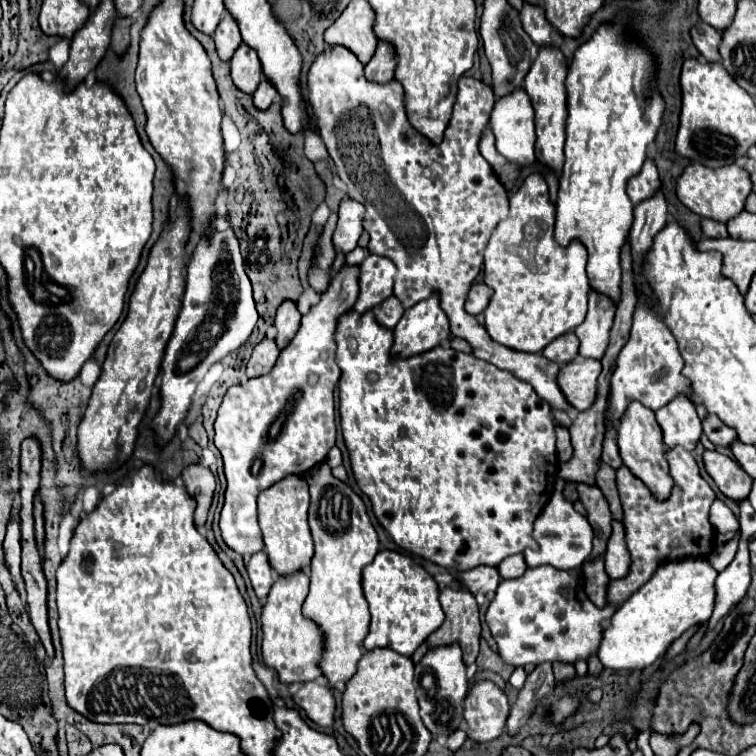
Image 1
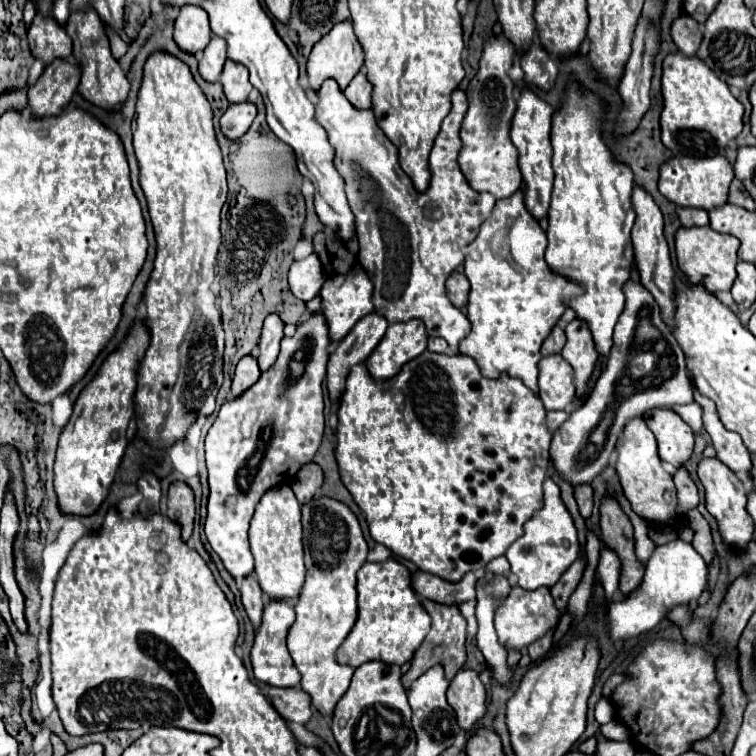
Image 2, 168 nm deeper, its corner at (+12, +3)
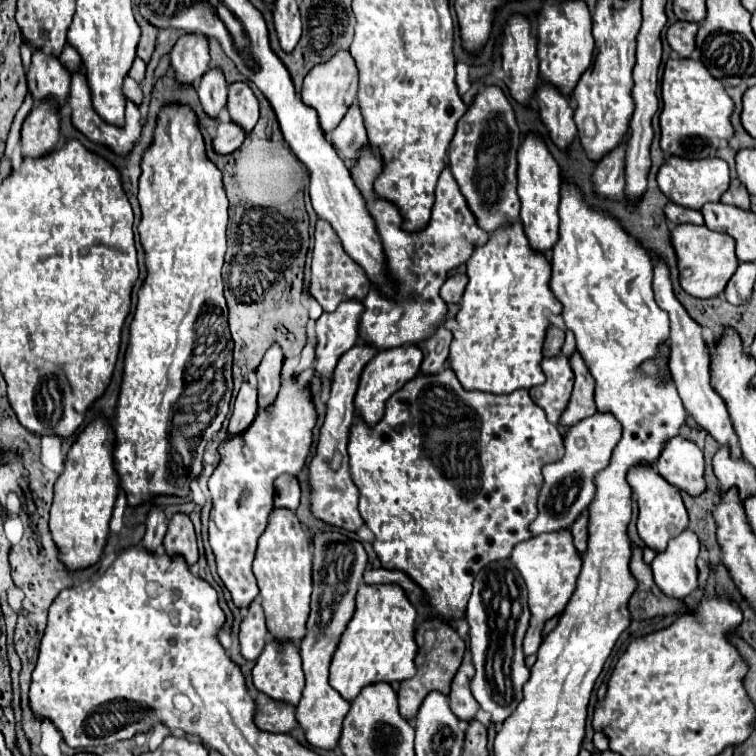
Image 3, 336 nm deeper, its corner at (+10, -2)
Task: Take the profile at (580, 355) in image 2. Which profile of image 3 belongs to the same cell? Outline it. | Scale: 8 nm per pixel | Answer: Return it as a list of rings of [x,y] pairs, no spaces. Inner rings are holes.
[[[574,351],[570,355],[570,367],[576,375],[574,391],[570,397],[570,403],[566,411],[562,413],[560,425],[568,427],[578,423],[584,417],[590,417],[590,413],[596,413],[596,403],[594,403],[594,379],[590,377],[590,369],[586,363],[582,363],[582,355]]]

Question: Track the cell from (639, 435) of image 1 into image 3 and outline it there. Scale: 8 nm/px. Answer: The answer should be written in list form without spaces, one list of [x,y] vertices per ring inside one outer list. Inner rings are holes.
[[[634,465],[628,473],[628,483],[632,487],[632,495],[638,503],[638,535],[642,541],[656,549],[658,553],[666,549],[668,541],[680,535],[688,527],[688,513],[682,503],[682,497],[674,485],[670,485],[658,471],[654,471],[652,465]]]

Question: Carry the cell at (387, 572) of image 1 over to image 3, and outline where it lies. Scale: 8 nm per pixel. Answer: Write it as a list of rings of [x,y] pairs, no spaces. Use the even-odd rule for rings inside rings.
[[[362,583],[356,595],[356,613],[352,617],[352,621],[348,623],[346,631],[342,633],[342,639],[338,643],[338,649],[332,657],[332,665],[330,665],[330,685],[348,701],[352,701],[362,687],[376,683],[376,681],[404,681],[414,677],[416,673],[416,653],[418,653],[418,645],[414,641],[414,629],[416,629],[416,607],[410,605],[406,593],[402,593],[402,589],[398,589],[398,585],[366,585]]]

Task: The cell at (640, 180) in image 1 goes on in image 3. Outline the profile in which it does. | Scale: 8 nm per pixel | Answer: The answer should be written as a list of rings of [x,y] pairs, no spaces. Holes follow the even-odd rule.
[[[652,255],[652,263],[654,263],[652,287],[656,293],[656,301],[670,315],[670,349],[672,349],[670,351],[670,371],[672,371],[674,385],[680,393],[680,399],[682,399],[688,415],[700,427],[704,427],[718,441],[720,447],[728,447],[730,455],[734,459],[742,459],[738,437],[734,433],[726,405],[724,405],[722,397],[718,397],[718,393],[714,389],[710,389],[710,371],[708,371],[710,359],[708,359],[706,343],[702,339],[702,327],[686,313],[686,309],[682,309],[682,303],[676,299],[674,289],[672,289],[672,281],[670,281],[670,269],[668,269],[666,261],[660,255]]]

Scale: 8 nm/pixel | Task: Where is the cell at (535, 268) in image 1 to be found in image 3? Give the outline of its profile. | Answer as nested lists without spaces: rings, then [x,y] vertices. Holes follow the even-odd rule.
[[[516,221],[516,223],[502,225],[498,231],[494,231],[486,245],[474,249],[474,253],[468,259],[466,265],[468,265],[468,285],[466,285],[466,291],[464,291],[464,297],[462,297],[462,303],[460,303],[460,311],[456,315],[458,327],[452,331],[454,339],[452,339],[452,345],[450,345],[450,367],[456,371],[456,377],[460,379],[464,389],[490,391],[490,393],[510,393],[510,391],[520,389],[520,387],[522,389],[530,389],[534,385],[542,385],[542,381],[546,381],[546,377],[542,373],[542,367],[540,367],[540,363],[542,363],[542,345],[544,345],[544,339],[546,339],[546,331],[550,327],[550,317],[562,313],[562,305],[558,303],[558,299],[552,295],[552,291],[548,287],[548,281],[550,281],[550,263],[548,263],[546,255],[538,253],[538,251],[534,251],[530,247],[530,241],[524,237],[524,225],[520,221]]]

